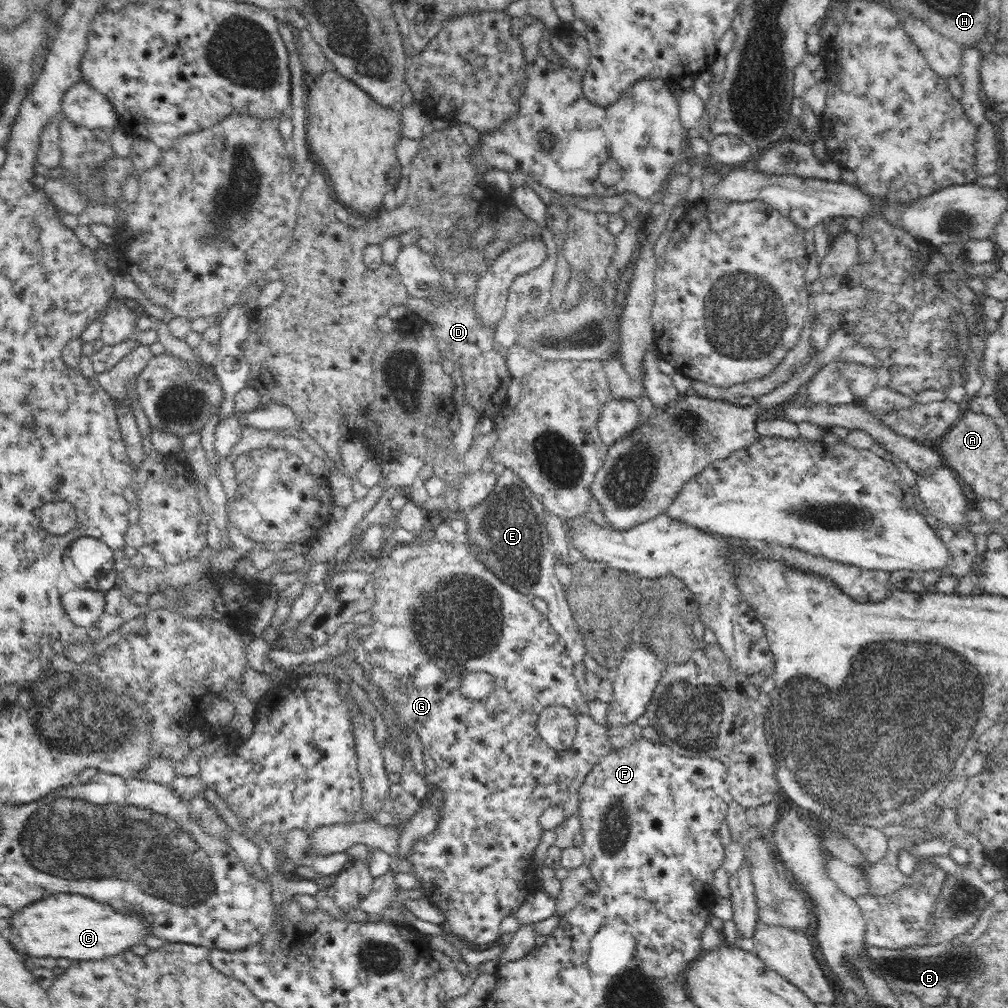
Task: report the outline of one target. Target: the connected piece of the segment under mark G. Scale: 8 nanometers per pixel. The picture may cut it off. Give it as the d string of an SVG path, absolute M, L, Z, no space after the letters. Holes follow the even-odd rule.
M433 537L430 542L420 542L420 544L412 544L412 546L402 544L402 546L394 548L388 556L390 558L382 558L380 566L374 572L374 576L376 576L376 604L368 611L371 614L372 626L361 631L359 641L353 646L357 653L355 660L363 667L364 674L372 681L370 682L372 688L375 688L383 696L388 704L388 709L392 708L398 712L400 722L406 727L406 734L408 732L418 734L423 745L426 784L431 784L444 793L436 829L423 840L416 842L410 848L410 854L403 859L408 860L412 865L410 872L420 882L418 887L424 893L422 897L430 899L444 912L447 931L453 936L457 936L460 941L467 943L471 948L475 946L484 948L501 936L499 934L500 922L506 916L514 915L527 899L526 896L528 896L530 888L528 888L528 882L526 882L526 866L533 864L530 856L534 854L534 850L540 844L540 838L545 832L540 825L539 818L546 808L558 803L558 798L560 798L560 784L558 784L560 774L568 774L568 772L576 774L574 780L576 780L576 790L579 790L584 780L586 780L588 772L592 771L610 754L613 746L608 741L608 728L599 726L592 720L592 762L582 762L580 764L576 760L574 762L576 766L572 766L570 770L568 768L558 768L558 762L562 762L562 758L558 756L559 752L551 748L537 731L538 714L541 714L547 706L568 704L566 702L568 696L582 696L574 677L574 664L570 660L559 634L550 625L546 611L539 612L534 607L533 598L520 593L520 591L500 579L494 571L488 569L488 565L480 561L476 545L472 545L472 543L468 543L462 538L453 542L444 542ZM478 670L488 672L496 680L496 690L490 692L488 700L483 699L480 702L470 700L468 696L464 696L461 686L464 674L478 672Z

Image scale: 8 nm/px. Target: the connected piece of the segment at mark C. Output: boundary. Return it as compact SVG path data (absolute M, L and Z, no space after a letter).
M56 893L24 906L9 918L9 931L6 933L14 950L24 951L28 957L52 956L56 959L69 958L72 961L100 960L122 954L138 944L143 944L144 938L150 934L152 931L148 929L148 921L138 913L116 912L108 903L98 902L86 895L76 893Z

